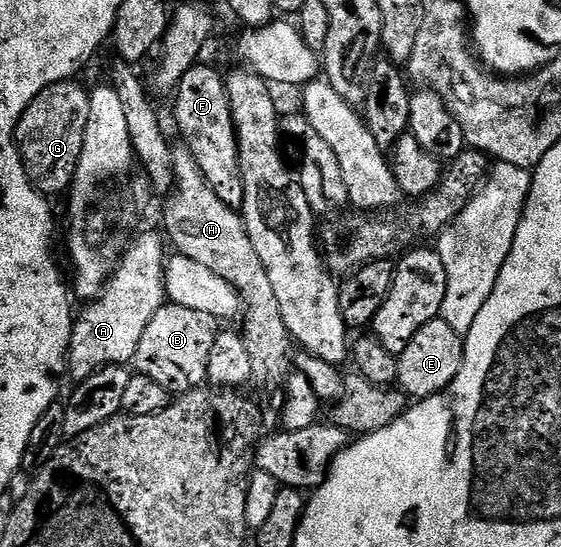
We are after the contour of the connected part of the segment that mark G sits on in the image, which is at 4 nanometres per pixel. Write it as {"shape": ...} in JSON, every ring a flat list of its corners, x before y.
{"shape":[[67,80,44,88,44,92,40,92,40,96,28,104,24,116,19,120,16,135,18,151,22,154,22,163,26,166,30,183,41,194,65,195,73,187,80,152,84,152,89,107,90,90,82,87,78,80]]}

